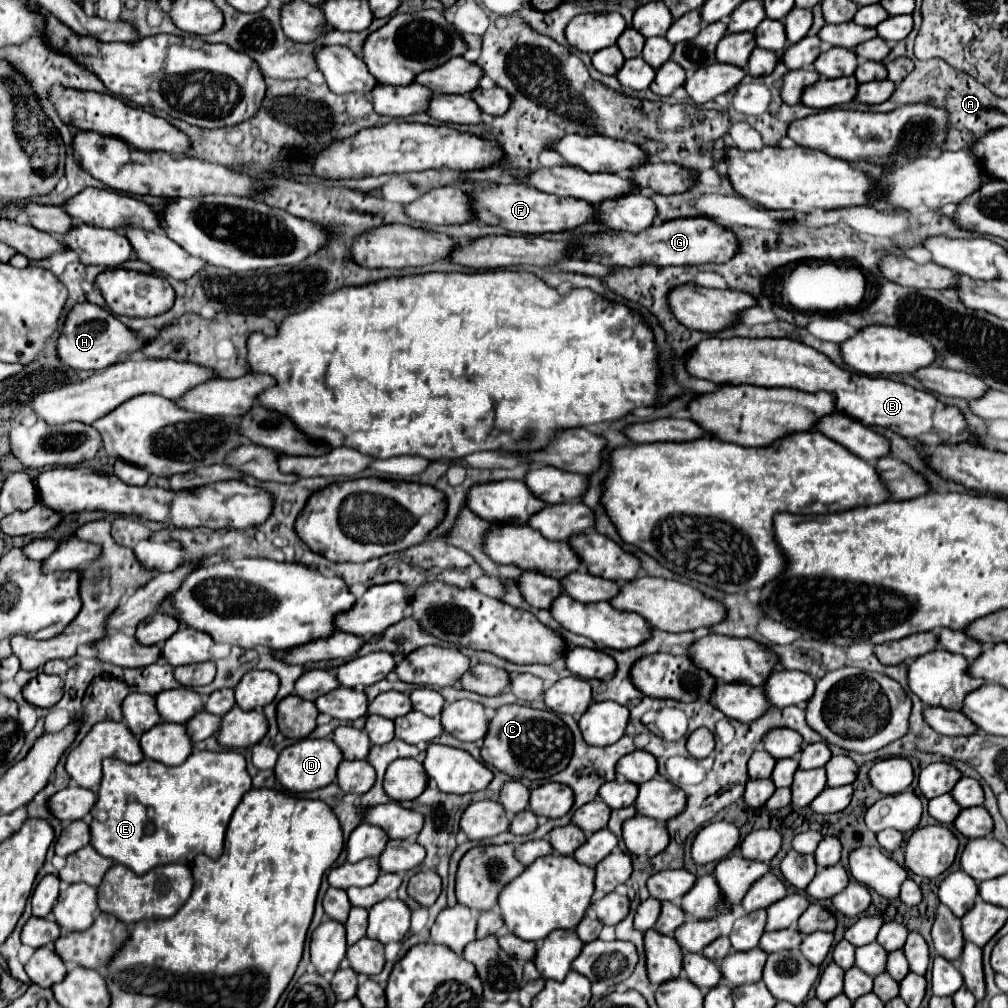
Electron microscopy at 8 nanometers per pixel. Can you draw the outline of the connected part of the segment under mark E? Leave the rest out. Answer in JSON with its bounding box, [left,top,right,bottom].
[90,750,252,876]

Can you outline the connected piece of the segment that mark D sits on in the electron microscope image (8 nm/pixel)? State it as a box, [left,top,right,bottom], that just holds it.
[274,738,342,792]

